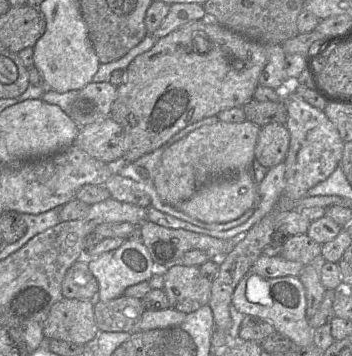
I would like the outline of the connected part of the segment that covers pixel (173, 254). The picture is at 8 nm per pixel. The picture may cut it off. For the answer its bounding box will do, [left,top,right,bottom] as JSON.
[138,221,236,271]

